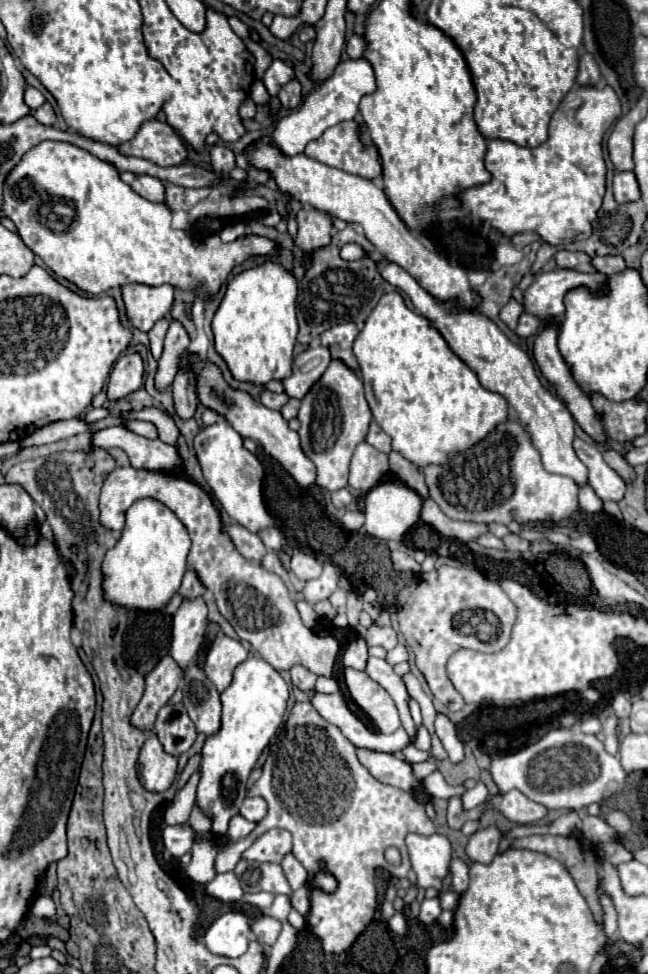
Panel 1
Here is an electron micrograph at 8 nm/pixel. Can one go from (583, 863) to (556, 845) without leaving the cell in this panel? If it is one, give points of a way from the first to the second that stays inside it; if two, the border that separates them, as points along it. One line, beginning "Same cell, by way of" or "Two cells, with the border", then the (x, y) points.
Same cell, by way of (570, 856)

